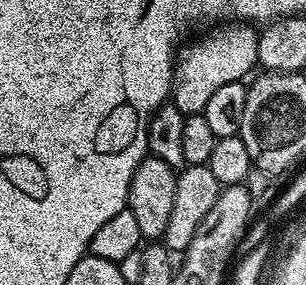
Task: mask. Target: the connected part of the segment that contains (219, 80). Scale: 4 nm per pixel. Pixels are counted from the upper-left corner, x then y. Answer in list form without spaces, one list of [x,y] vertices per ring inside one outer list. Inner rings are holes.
[[[235,24],[204,34],[207,35],[197,39],[196,42],[188,41],[178,51],[175,59],[175,76],[171,85],[170,99],[185,116],[202,113],[213,92],[217,92],[217,88],[225,88],[225,84],[242,81],[245,75],[258,65],[259,40],[254,27]]]

